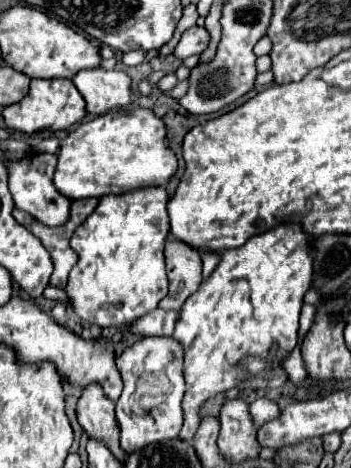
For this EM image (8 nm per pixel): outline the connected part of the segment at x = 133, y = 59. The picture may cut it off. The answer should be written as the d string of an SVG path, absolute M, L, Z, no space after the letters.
M144 50L126 52L126 54L122 56L122 62L124 62L126 66L138 66L138 64L142 64L144 60L146 60L146 52L144 52Z

